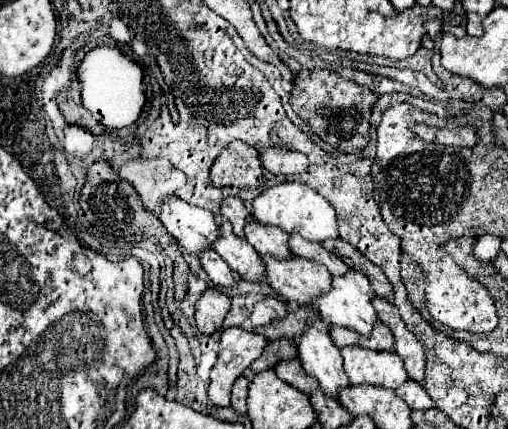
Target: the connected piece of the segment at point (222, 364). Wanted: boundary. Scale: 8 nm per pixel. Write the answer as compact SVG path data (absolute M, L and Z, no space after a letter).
M229 327L221 333L217 363L209 379L209 399L217 407L231 403L231 385L263 353L265 343L267 339L263 335L251 333L245 327Z

